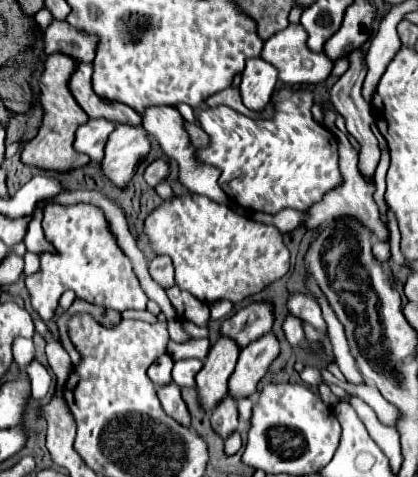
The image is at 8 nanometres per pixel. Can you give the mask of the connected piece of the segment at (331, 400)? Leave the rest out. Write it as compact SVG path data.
M322 382L318 387L318 391L320 394L320 398L329 407L334 407L339 403L339 398L331 392L329 386L326 383Z

